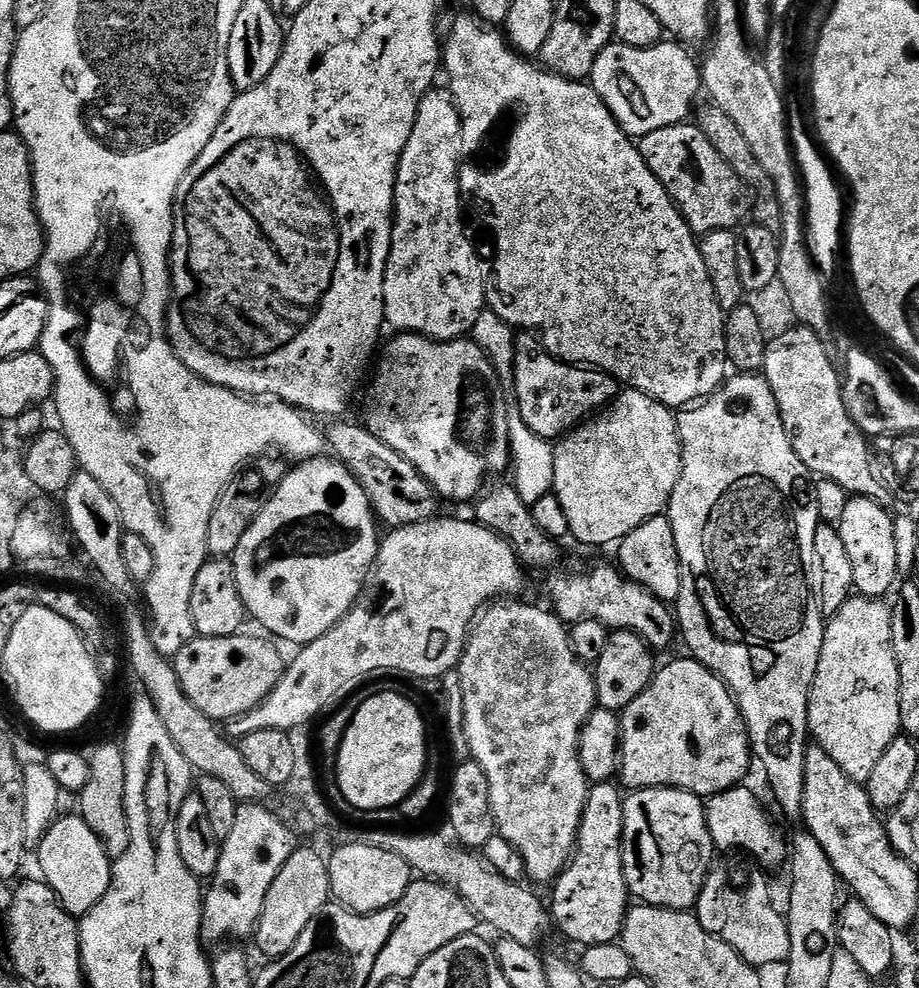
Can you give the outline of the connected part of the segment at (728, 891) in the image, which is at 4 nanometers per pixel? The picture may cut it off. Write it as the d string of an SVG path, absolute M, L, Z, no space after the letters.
M713 875L696 899L694 914L707 932L715 932L757 970L767 964L783 965L790 954L790 930L783 911L776 909L772 892L762 877L756 876L748 888L739 888L724 876Z

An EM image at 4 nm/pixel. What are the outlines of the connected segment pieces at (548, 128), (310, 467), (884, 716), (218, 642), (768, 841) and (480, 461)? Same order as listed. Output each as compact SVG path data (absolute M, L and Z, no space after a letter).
M475 15L460 16L452 24L452 33L442 40L442 72L448 75L447 91L451 92L462 122L462 146L471 150L475 144L484 140L480 129L480 120L496 120L507 108L517 108L524 117L512 128L512 137L508 140L508 149L504 152L504 161L497 168L471 168L468 162L460 165L460 195L473 200L480 207L492 236L496 239L496 261L490 264L491 292L486 304L507 324L516 330L531 330L538 334L544 349L557 360L566 364L587 366L593 370L608 372L621 385L637 388L648 396L673 410L695 405L709 397L724 383L730 372L727 355L725 319L726 313L720 308L710 274L700 253L697 233L686 223L676 203L668 197L668 192L654 178L650 166L642 158L639 147L620 128L620 123L612 117L602 98L592 89L591 83L568 80L557 76L535 63L529 62L511 47L499 31L481 23Z
M316 456L293 468L296 468L293 472L285 471L280 485L269 495L250 530L242 534L242 542L238 542L238 550L230 559L245 613L251 619L253 616L266 631L273 632L268 634L277 641L289 640L295 646L303 646L322 638L322 634L342 622L345 614L356 607L360 591L364 583L369 583L375 569L382 532L366 490L339 460Z
M853 595L845 602L841 608L835 609L836 616L827 621L824 630L824 641L822 642L822 654L818 658L818 670L814 674L814 682L810 690L810 698L808 699L808 730L811 739L822 749L826 750L834 762L838 762L838 766L842 766L842 770L852 780L867 782L870 774L874 774L874 766L878 766L878 758L882 758L882 754L886 754L886 746L890 746L890 742L894 742L894 738L901 735L900 727L900 687L898 686L898 662L894 658L894 646L892 645L892 609L885 601L880 598L871 596Z
M244 635L226 638L197 636L175 654L176 673L182 690L186 690L186 698L190 698L190 702L211 720L227 722L257 708L274 686L278 686L284 673L286 656L284 660L271 639L259 640L256 636Z
M737 786L707 797L706 811L708 813L708 829L717 849L741 848L752 856L757 856L764 864L785 863L790 848L784 845L784 836L780 828L768 817L766 809L760 805L760 800L748 789L748 786Z
M406 332L403 334L393 335L393 340L388 345L383 345L382 351L379 353L380 365L376 368L376 377L372 380L372 385L368 388L368 393L364 396L364 417L362 423L365 428L370 430L370 434L374 434L382 442L386 442L386 446L390 446L390 450L394 450L398 454L402 454L402 458L406 458L416 467L419 472L424 475L426 482L432 484L432 488L437 497L448 500L470 500L475 501L481 495L482 489L485 487L484 479L491 472L500 472L509 467L512 459L512 451L510 450L510 434L508 433L508 417L510 409L504 405L504 396L500 393L501 377L488 356L475 344L471 339L461 338L458 340L431 340L429 336L417 336L414 332Z

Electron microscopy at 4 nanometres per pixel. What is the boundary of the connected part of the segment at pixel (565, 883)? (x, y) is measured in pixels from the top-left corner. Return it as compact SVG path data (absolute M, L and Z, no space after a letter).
M596 782L589 787L576 850L551 889L551 919L580 946L619 941L624 931L624 918L630 907L624 873L624 797L625 793L612 782Z

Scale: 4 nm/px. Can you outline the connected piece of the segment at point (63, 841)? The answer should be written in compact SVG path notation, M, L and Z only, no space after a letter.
M79 814L61 815L48 829L38 851L44 883L55 890L60 905L74 918L88 915L112 887L113 857Z

